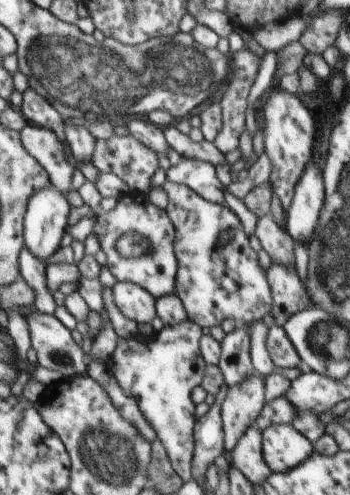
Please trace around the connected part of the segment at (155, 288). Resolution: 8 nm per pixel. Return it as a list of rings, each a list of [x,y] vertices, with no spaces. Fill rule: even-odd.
[[[131,191],[118,199],[111,211],[100,211],[93,226],[93,235],[107,257],[106,266],[118,282],[133,282],[146,289],[155,299],[175,294],[178,261],[174,254],[174,225],[169,214],[154,206],[148,195]],[[129,233],[133,239],[133,257],[123,257],[116,248],[116,241]]]

